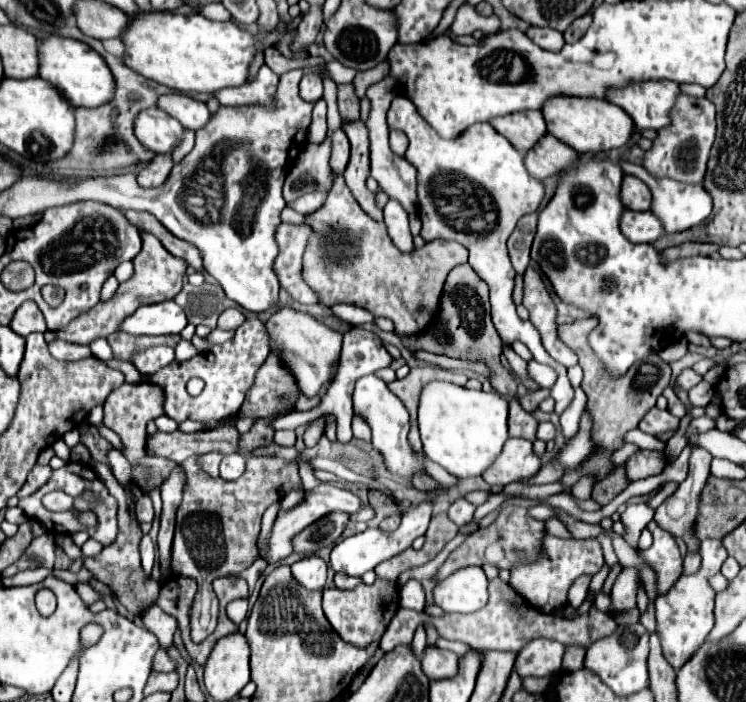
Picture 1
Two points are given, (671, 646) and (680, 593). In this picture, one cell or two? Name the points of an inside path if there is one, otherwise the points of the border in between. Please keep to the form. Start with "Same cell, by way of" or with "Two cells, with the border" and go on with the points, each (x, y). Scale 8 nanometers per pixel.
Same cell, by way of (681, 620)

